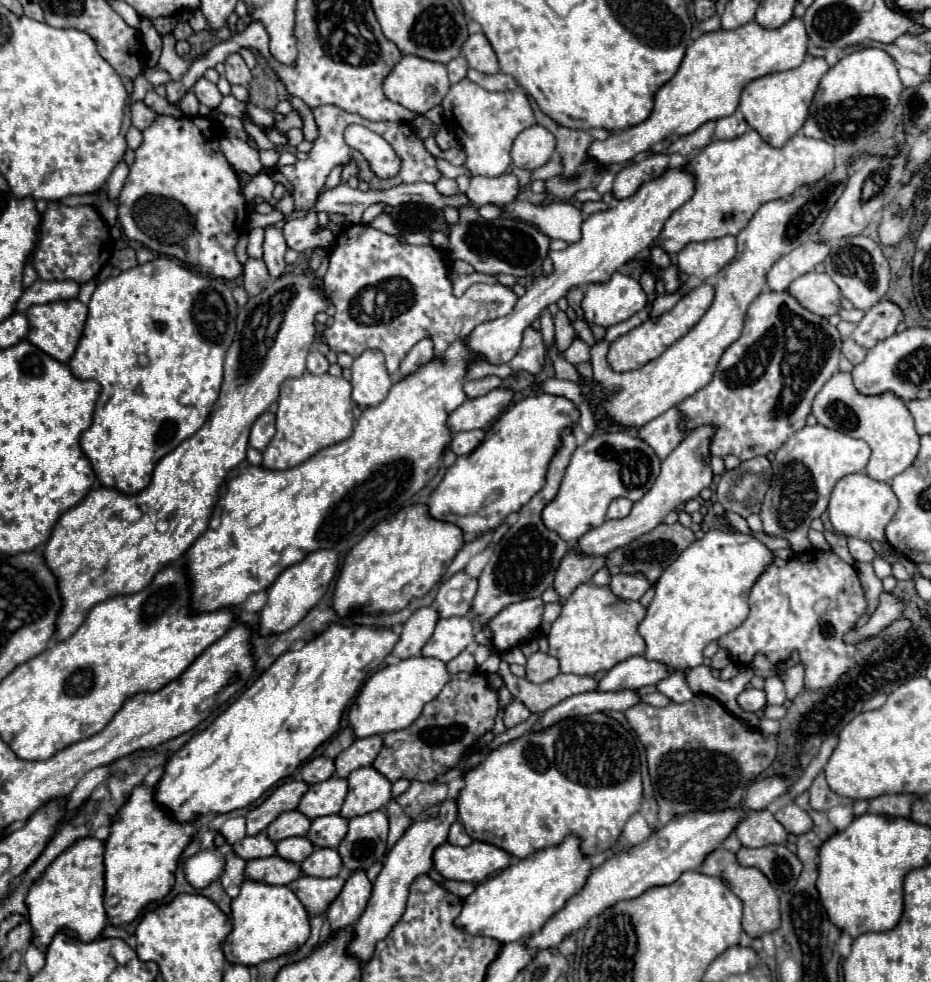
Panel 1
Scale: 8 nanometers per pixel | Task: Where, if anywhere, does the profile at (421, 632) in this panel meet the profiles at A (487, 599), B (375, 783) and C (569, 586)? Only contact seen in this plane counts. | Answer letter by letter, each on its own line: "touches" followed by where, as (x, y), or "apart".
A: apart
B: apart
C: apart

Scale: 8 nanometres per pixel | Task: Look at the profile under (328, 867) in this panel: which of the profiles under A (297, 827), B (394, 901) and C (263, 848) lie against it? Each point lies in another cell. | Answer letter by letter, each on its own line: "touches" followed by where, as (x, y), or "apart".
A: apart
B: apart
C: apart

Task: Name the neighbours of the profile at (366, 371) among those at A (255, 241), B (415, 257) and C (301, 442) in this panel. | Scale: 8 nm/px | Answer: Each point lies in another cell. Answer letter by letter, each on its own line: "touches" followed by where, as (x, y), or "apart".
A: apart
B: touches (370, 349)
C: touches (351, 392)

